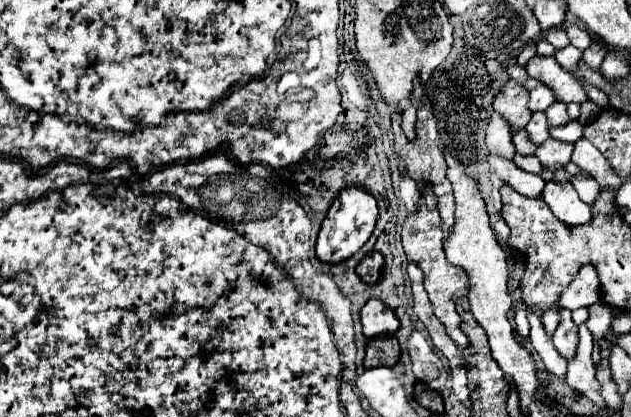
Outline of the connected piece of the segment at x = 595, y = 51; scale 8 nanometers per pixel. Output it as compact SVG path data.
M593 42L593 44L583 52L583 62L585 62L589 68L599 70L605 54L607 54L607 48L601 46L601 44L597 44L597 42Z

